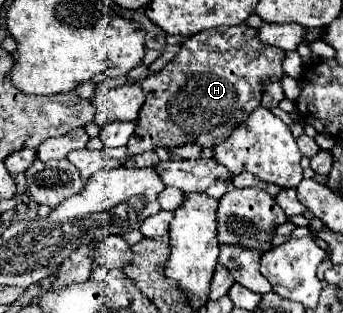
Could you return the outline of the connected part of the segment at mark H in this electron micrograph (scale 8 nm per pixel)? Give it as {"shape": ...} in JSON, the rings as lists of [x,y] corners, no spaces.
{"shape":[[[245,22],[233,28],[199,32],[181,44],[177,56],[163,70],[149,74],[141,82],[147,100],[139,112],[137,132],[129,138],[127,158],[159,146],[199,144],[205,148],[227,140],[261,104],[263,84],[285,78],[285,50],[265,44],[257,32]]]}

